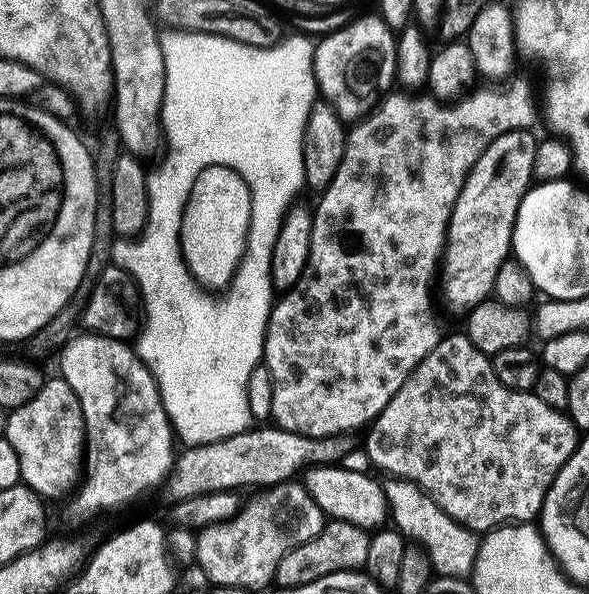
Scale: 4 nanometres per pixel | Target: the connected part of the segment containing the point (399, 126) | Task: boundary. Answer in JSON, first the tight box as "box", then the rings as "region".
{"box":[263,86,533,438],"region":[[[509,86],[506,90],[477,90],[474,89],[467,97],[462,100],[456,101],[454,104],[442,104],[432,96],[410,96],[405,92],[389,92],[382,97],[379,105],[370,110],[364,118],[360,119],[348,131],[345,139],[345,151],[343,152],[343,164],[339,164],[339,172],[335,172],[335,180],[331,180],[331,184],[325,189],[320,191],[319,197],[321,198],[317,202],[317,210],[312,211],[313,227],[311,228],[311,244],[309,245],[309,255],[307,256],[307,264],[303,268],[303,276],[299,276],[299,280],[289,290],[284,291],[280,295],[281,298],[272,303],[269,311],[269,324],[265,328],[265,353],[263,355],[263,365],[269,369],[269,375],[273,381],[273,412],[271,415],[272,421],[276,423],[282,430],[290,430],[296,434],[309,434],[312,438],[326,438],[332,434],[341,434],[344,432],[354,431],[357,427],[364,427],[366,424],[372,423],[376,419],[377,415],[383,412],[383,408],[387,408],[389,401],[395,396],[395,392],[399,392],[399,388],[409,379],[409,373],[416,368],[422,360],[429,355],[429,351],[434,350],[437,347],[437,343],[441,341],[443,334],[442,331],[437,331],[437,324],[433,320],[432,314],[429,312],[429,276],[434,275],[436,266],[439,262],[440,254],[443,250],[445,241],[445,232],[449,228],[449,217],[453,211],[453,205],[455,200],[459,196],[461,191],[461,185],[465,183],[465,178],[471,172],[473,165],[479,160],[479,156],[483,151],[488,148],[495,139],[499,136],[503,136],[507,132],[512,130],[523,130],[532,127],[533,116],[531,114],[531,98],[529,96],[529,90],[525,86]]]}

